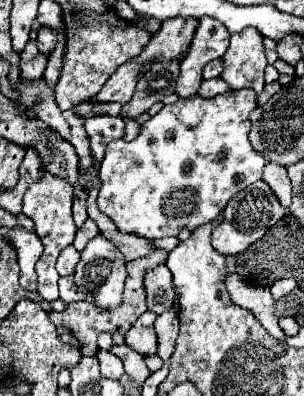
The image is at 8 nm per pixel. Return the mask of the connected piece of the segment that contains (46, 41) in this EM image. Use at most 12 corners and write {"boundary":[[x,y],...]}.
{"boundary":[[39,27],[37,47],[43,55],[51,55],[57,47],[57,31]]}

